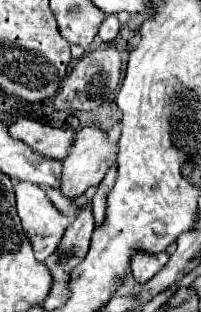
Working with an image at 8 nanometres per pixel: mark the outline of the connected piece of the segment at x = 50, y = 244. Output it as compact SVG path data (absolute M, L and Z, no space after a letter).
M17 183L17 213L23 223L23 231L29 237L35 257L47 259L57 251L65 229L69 227L69 217L65 217L53 201L47 197L45 189L33 183Z

